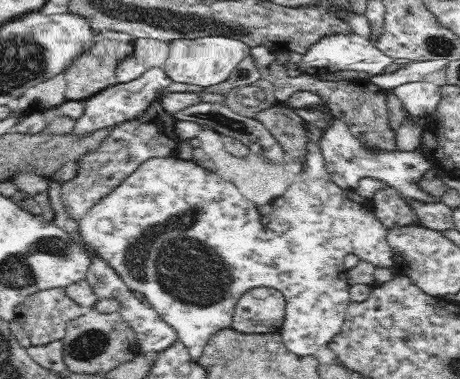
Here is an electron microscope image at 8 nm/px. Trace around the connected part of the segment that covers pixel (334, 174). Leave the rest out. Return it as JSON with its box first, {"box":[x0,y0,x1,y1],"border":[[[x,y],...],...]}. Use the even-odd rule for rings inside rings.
{"box":[320,117,440,204],"border":[[[336,117],[332,120],[326,130],[322,132],[320,138],[321,153],[327,164],[326,169],[334,181],[340,188],[354,190],[362,178],[378,178],[382,182],[389,184],[391,188],[399,191],[404,198],[411,198],[424,204],[436,204],[440,202],[440,198],[431,196],[420,188],[418,182],[431,173],[429,156],[422,149],[414,151],[392,151],[392,150],[365,150],[365,146],[354,137],[344,122]]]}

